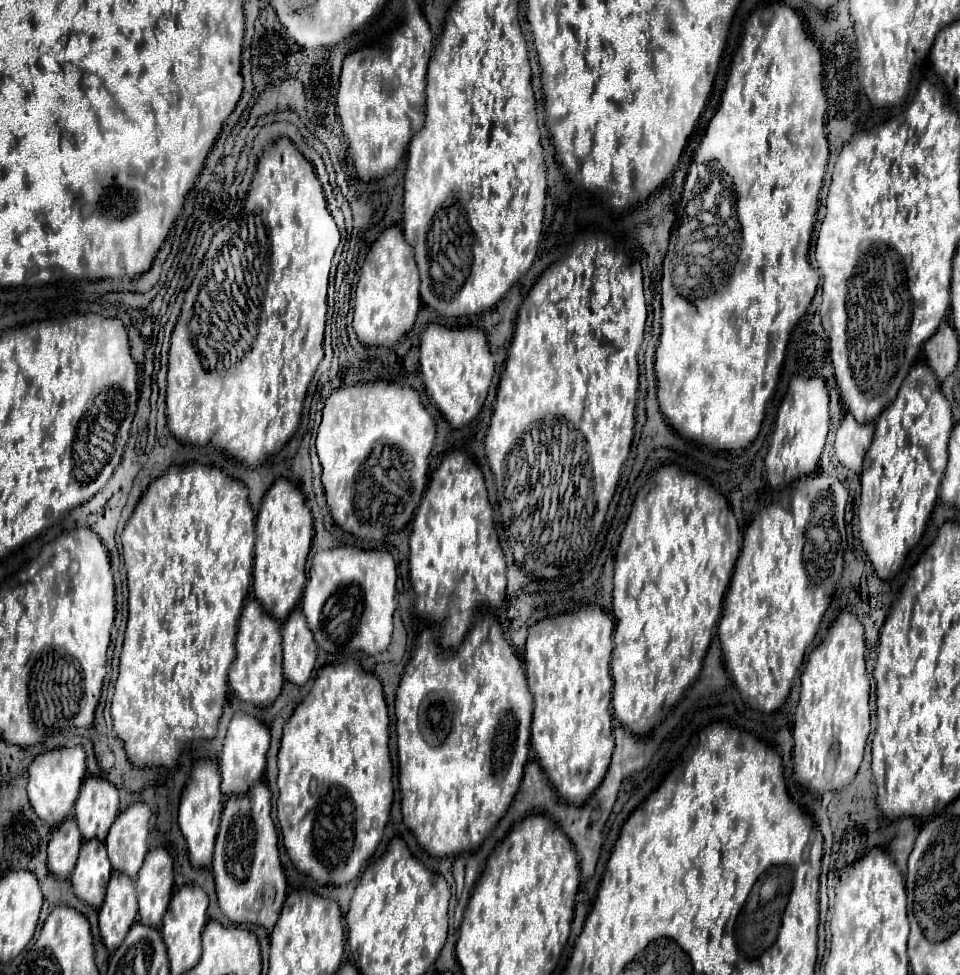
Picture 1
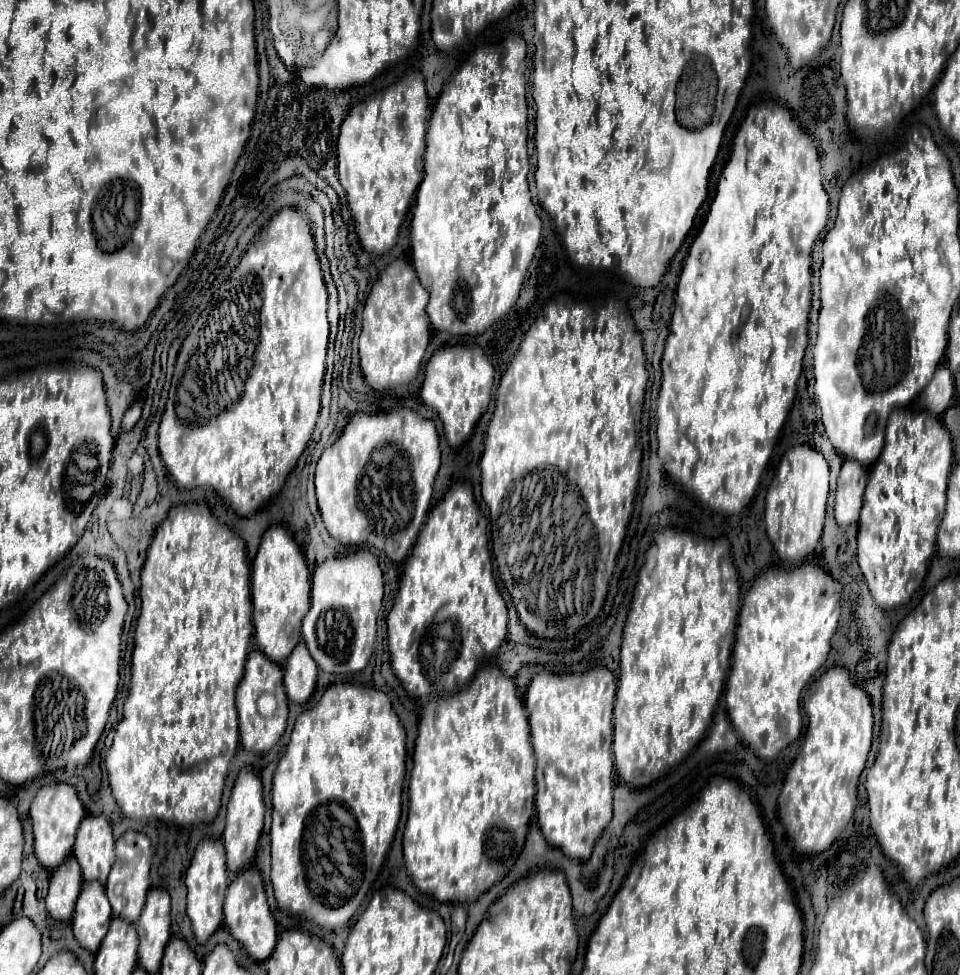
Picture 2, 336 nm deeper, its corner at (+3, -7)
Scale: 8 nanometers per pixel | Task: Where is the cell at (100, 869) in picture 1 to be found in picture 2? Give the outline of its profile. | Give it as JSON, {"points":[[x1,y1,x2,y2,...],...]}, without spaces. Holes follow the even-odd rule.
{"points":[[82,885,82,893,76,903,72,931,82,949,98,951,104,935,108,933,112,919,110,903,102,885]]}

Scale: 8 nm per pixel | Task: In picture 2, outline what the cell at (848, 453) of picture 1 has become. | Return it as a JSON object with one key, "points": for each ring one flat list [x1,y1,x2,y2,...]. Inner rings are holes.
{"points":[[846,459,838,477,836,503,834,503,834,515,840,529,858,523,866,481,868,481,868,471,860,463]]}

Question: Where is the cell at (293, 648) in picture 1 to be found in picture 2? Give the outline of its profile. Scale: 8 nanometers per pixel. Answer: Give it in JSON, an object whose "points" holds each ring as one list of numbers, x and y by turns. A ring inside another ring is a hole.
{"points":[[304,641,296,645,284,663,284,687,290,703,306,703,314,691,318,677,318,665,308,653]]}

